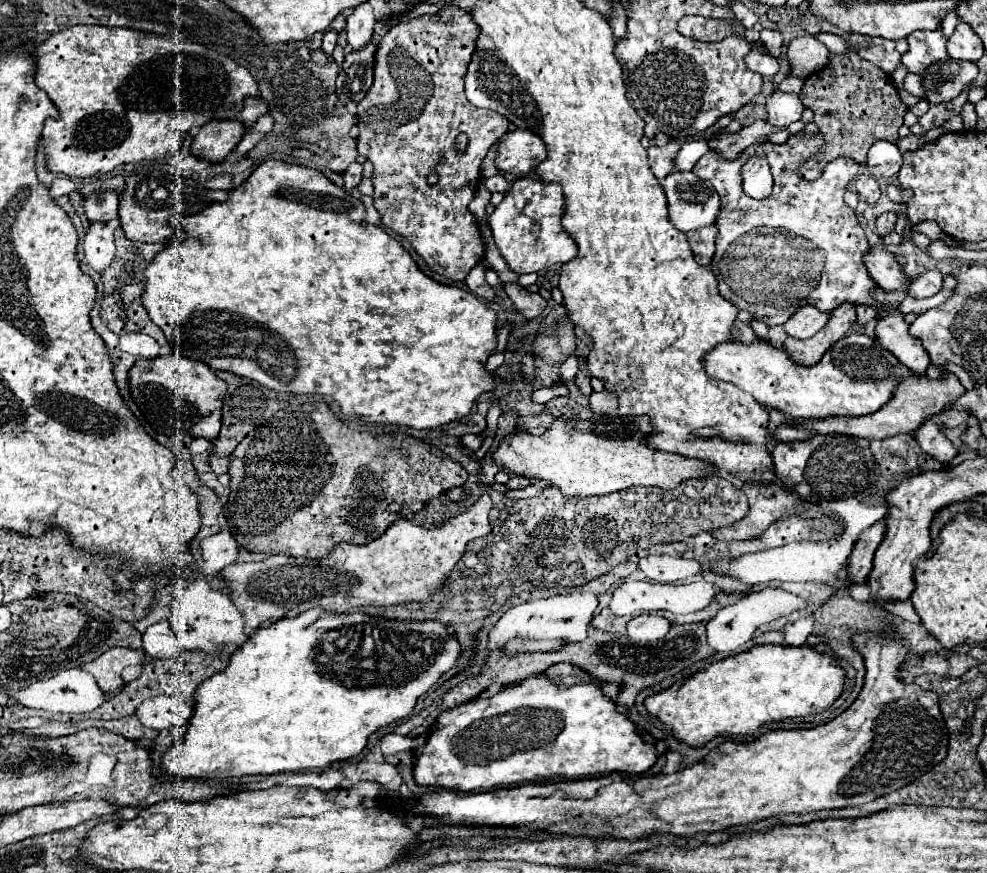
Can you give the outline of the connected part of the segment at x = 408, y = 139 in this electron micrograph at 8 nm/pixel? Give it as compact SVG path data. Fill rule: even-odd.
M445 4L437 14L423 14L419 18L413 18L409 22L399 22L397 26L389 28L387 34L383 34L377 42L377 50L375 50L375 74L373 74L373 84L371 88L367 90L365 98L359 102L357 106L357 126L359 126L359 136L357 136L357 150L359 154L363 154L369 162L373 162L373 176L371 176L371 182L375 186L375 192L373 192L373 200L375 200L375 208L381 212L383 216L383 226L391 228L393 232L397 232L399 236L407 238L411 242L411 246L415 248L415 252L427 262L427 266L435 272L435 274L441 274L449 280L465 280L467 274L471 272L471 268L483 260L483 242L481 242L481 234L479 234L479 228L477 228L477 222L473 218L473 214L469 212L469 202L475 198L475 192L481 184L481 162L489 150L489 146L503 134L509 130L509 120L503 118L499 112L493 112L493 110L483 110L483 108L475 108L475 106L469 106L469 100L465 98L465 90L463 90L463 78L465 78L465 72L467 72L467 66L471 62L471 56L475 52L475 46L477 46L477 38L479 38L479 26L473 22L473 16L469 10L463 10L459 6L453 6L453 4ZM459 132L465 132L467 138L469 138L469 144L463 152L459 152L455 148L455 142L457 142L457 136ZM429 174L437 174L439 180L437 184L429 184L427 182L427 176Z

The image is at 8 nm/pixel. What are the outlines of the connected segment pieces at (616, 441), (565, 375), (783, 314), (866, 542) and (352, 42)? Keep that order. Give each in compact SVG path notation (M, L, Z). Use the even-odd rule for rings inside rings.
M593 416L591 420L555 420L543 436L533 436L525 430L517 430L507 434L497 450L493 452L493 462L505 468L515 476L537 478L557 486L565 496L597 496L625 490L629 486L659 486L659 488L675 488L679 482L687 478L705 478L709 464L703 460L685 458L679 454L669 454L661 450L647 448L643 444L645 436L651 432L651 424L647 416Z
M571 354L563 364L561 364L561 370L559 370L559 380L553 384L553 386L559 386L559 384L565 384L565 382L573 382L575 380L575 374L577 374L579 366L577 366L577 356Z
M799 132L789 136L785 144L753 144L735 160L727 160L717 150L709 150L699 158L693 174L709 180L721 198L721 210L715 220L719 230L715 240L717 250L711 262L711 270L719 282L719 294L767 326L785 324L799 306L807 304L821 312L833 312L843 302L877 306L877 312L887 312L875 326L883 348L893 352L911 372L925 374L931 362L929 354L919 344L919 338L909 334L903 312L885 302L879 304L871 296L875 282L863 262L869 242L855 210L843 200L847 184L859 172L859 164L851 158L837 158L827 162L821 178L815 182L799 176L799 166L805 162L803 158L823 152L823 148L825 140L821 132ZM751 154L767 156L775 180L773 192L763 200L749 198L741 190L741 166Z
M885 520L875 522L867 530L861 532L859 540L853 546L853 552L849 556L847 564L847 580L849 584L863 584L873 568L873 554L877 546L881 544L885 534Z
M361 4L359 8L353 8L353 12L347 16L347 44L351 50L365 48L375 32L375 14L369 4Z

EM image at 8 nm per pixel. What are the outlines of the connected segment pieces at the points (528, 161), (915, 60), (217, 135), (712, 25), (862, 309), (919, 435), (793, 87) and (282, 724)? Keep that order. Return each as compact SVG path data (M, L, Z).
M517 128L501 140L495 162L501 172L511 172L519 178L529 174L545 156L545 142L535 132Z
M941 30L915 32L913 36L907 38L907 42L909 42L909 52L903 54L903 64L913 74L925 74L925 70L931 64L945 62L949 58L945 50L947 38L941 34Z
M237 120L209 122L201 126L197 136L193 138L191 154L205 162L219 164L239 144L239 140L243 138L243 132L245 128Z
M685 16L679 22L679 32L703 42L719 42L733 34L745 38L747 28L739 20L708 20L701 16Z
M857 306L857 324L859 326L865 326L865 324L869 324L871 320L875 320L875 308L871 308L871 306Z
M927 420L923 426L919 426L919 430L915 432L915 440L919 442L923 452L927 452L945 466L951 466L953 458L959 454L959 448L945 438L941 428L933 420Z
M785 78L777 86L777 90L781 90L781 92L793 92L793 94L799 94L801 88L803 88L803 80L801 78Z
M313 608L307 612L301 612L295 618L283 618L277 620L275 624L257 630L247 642L231 656L229 666L213 674L209 680L205 680L197 692L195 692L195 714L189 720L189 728L183 734L177 746L171 746L163 760L161 760L161 770L179 778L231 778L231 776L249 776L249 774L277 774L277 772L295 772L295 770L311 770L311 768L325 768L327 764L335 760L347 760L357 756L365 744L367 736L391 722L407 718L415 702L421 694L425 694L439 678L443 672L455 666L457 658L461 654L461 648L453 636L447 634L447 626L439 624L435 620L425 620L425 622L413 622L413 620L383 620L383 618L373 618L363 612L353 612L353 614L335 614L327 612L323 608Z

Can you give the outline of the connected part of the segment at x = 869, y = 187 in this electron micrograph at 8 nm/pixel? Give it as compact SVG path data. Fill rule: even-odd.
M859 174L857 180L855 180L855 188L859 192L859 196L869 202L869 204L875 204L879 200L879 182L873 178L873 176L867 176L867 174Z

